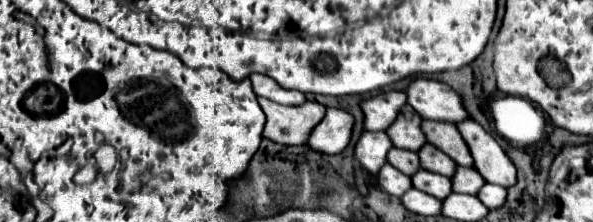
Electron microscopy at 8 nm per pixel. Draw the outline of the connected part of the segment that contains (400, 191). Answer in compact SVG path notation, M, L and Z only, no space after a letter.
M385 164L379 172L379 186L391 194L391 196L403 196L407 190L413 188L413 182L409 176L405 176L403 172L399 172L395 166Z

